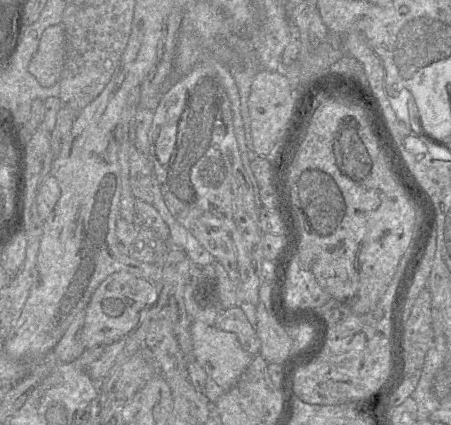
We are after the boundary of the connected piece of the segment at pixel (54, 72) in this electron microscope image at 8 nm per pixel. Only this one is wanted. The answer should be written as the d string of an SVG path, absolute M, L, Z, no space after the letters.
M49 26L42 34L28 71L42 87L52 87L60 81L65 55L66 37L63 26Z

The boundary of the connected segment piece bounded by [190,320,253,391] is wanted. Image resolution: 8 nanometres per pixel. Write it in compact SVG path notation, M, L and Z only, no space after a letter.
M192 320L190 333L192 341L190 359L195 360L206 371L210 379L228 391L247 369L253 356L242 348L234 333L220 330L200 320Z

